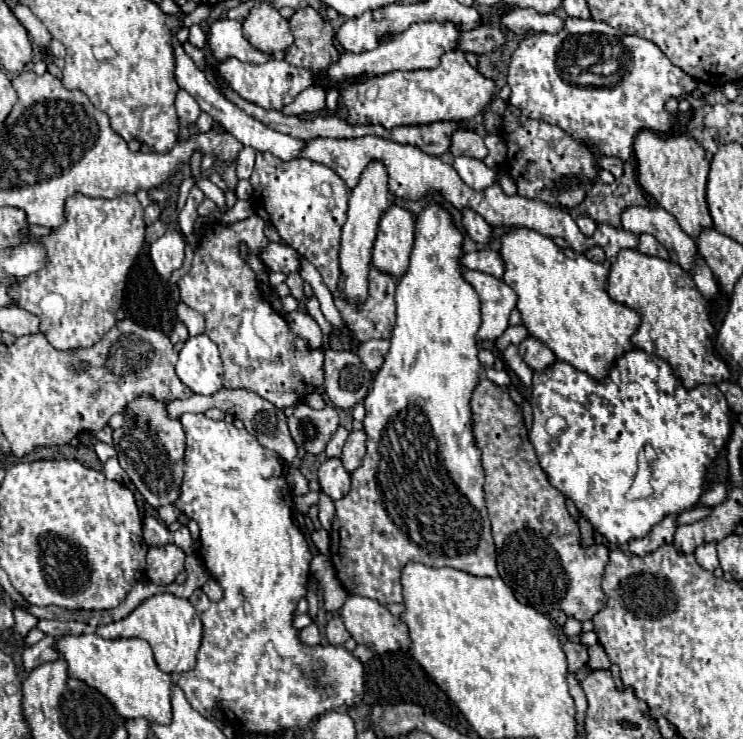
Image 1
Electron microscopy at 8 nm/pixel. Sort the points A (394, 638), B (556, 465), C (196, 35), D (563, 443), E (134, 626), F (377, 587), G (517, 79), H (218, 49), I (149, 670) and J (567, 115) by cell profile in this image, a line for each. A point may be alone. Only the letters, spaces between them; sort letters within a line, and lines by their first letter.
A
B D
C
E
F
G J
H
I

